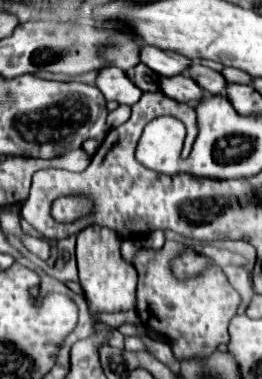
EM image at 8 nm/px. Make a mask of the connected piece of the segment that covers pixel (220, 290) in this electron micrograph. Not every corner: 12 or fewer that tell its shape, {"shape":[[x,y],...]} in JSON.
{"shape":[[182,243],[136,253],[136,313],[178,361],[230,341],[240,295],[218,265],[178,279]]}

